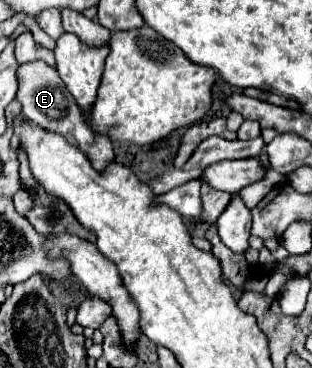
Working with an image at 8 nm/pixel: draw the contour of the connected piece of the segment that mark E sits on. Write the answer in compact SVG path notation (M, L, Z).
M34 60L34 62L22 64L16 70L16 76L18 76L16 100L22 104L22 114L28 120L32 120L34 124L38 124L38 126L42 126L46 130L62 134L70 144L74 144L80 150L84 150L86 156L96 166L96 170L104 170L104 166L114 160L114 148L112 148L110 138L90 130L82 122L82 110L78 110L78 104L74 102L74 96L66 90L66 84L62 82L62 78L60 78L56 68L48 66L42 60Z

